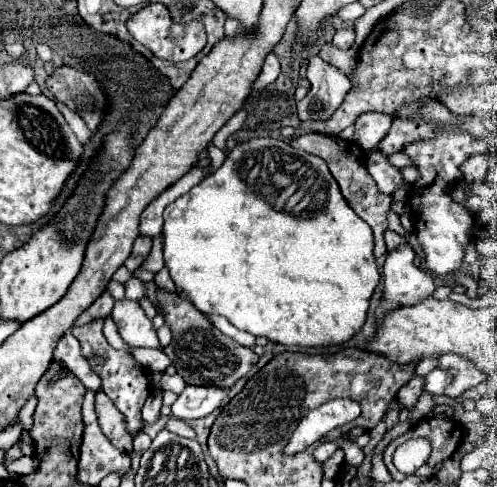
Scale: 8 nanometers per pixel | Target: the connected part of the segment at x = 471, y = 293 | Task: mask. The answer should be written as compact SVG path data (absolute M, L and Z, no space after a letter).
M456 274L456 282L468 288L468 292L466 292L468 298L476 298L476 286L478 286L478 284L474 282L474 278L472 278L470 274Z

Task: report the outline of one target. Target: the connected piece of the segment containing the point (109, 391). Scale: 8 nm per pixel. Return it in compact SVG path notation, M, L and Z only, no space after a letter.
M94 320L94 322L84 324L80 328L72 328L72 334L78 338L78 342L82 346L82 356L88 360L90 368L102 378L104 394L126 416L126 432L130 432L130 436L134 438L144 426L140 410L142 410L146 398L150 396L150 380L146 376L146 368L142 364L138 364L130 352L114 350L106 342L106 338L102 334L102 320Z

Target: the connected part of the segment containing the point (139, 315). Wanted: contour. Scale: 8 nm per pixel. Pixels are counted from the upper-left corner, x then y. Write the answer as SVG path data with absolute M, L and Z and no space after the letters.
M118 300L112 308L112 318L122 340L130 348L160 348L152 320L144 314L138 302Z

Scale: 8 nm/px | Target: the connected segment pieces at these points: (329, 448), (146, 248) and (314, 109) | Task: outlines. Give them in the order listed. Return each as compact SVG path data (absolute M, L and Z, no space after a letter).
M322 442L322 444L314 450L314 460L318 460L320 464L324 464L324 462L334 454L334 450L336 450L336 444L332 444L332 442Z
M138 236L134 242L132 254L134 256L146 256L150 252L150 248L152 248L152 238L150 236Z
M320 56L310 58L308 80L312 82L312 88L308 96L298 102L298 118L302 122L306 120L324 122L342 104L352 84L340 70L326 64Z

